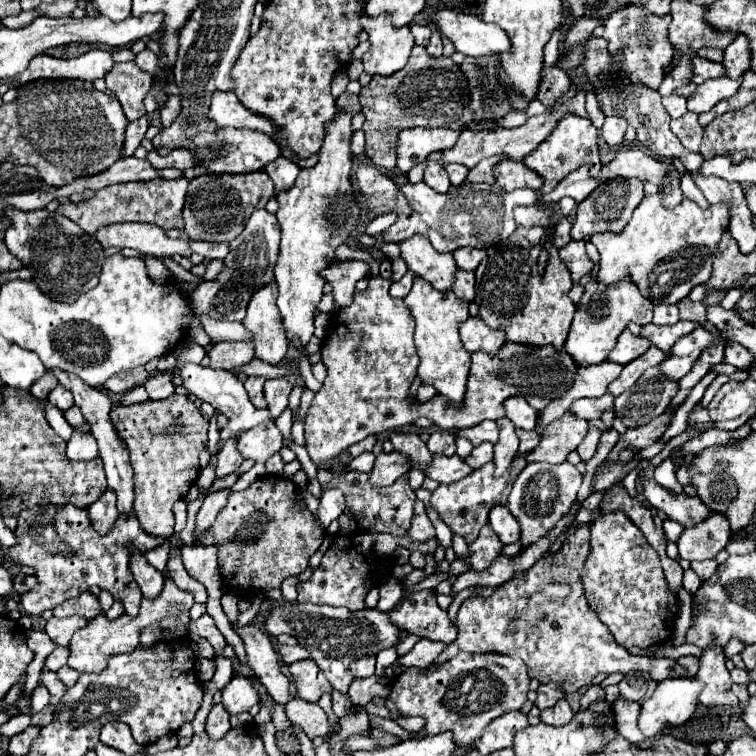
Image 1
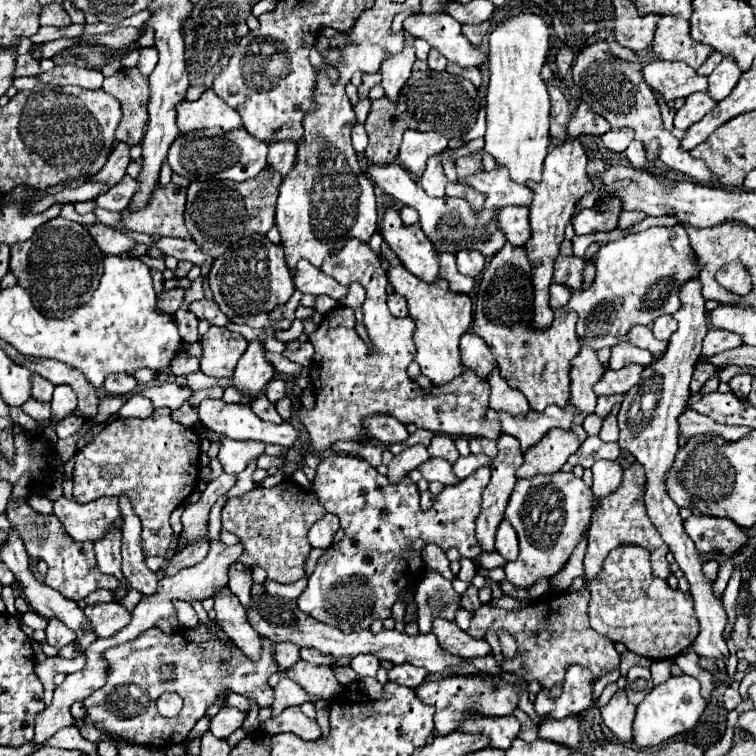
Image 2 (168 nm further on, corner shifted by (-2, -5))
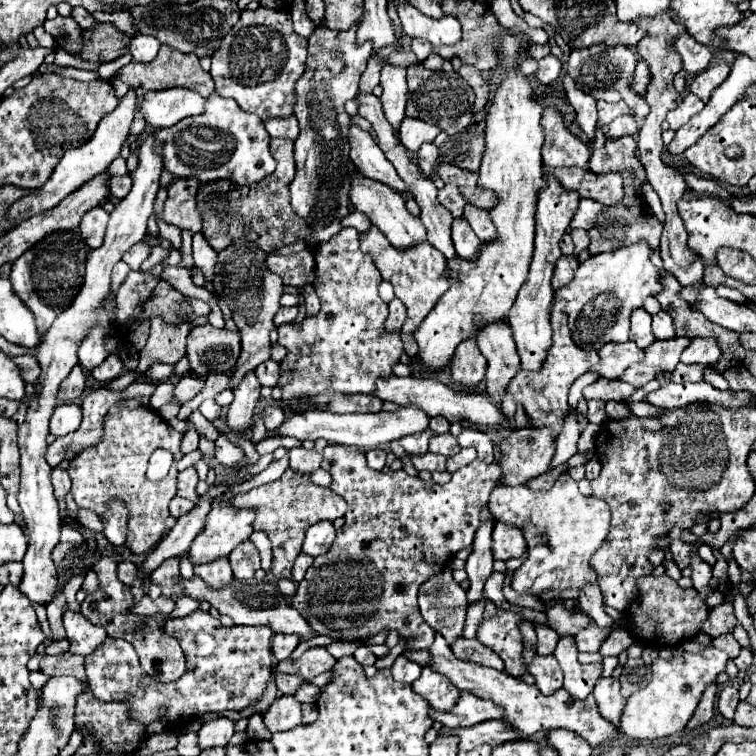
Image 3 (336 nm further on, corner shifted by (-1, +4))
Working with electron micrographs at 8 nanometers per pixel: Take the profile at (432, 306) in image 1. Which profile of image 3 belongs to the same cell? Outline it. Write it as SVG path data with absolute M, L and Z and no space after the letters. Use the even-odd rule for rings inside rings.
M376 227L362 233L360 243L362 243L362 251L372 253L374 265L382 273L382 279L390 281L394 285L396 297L408 309L408 319L406 319L406 323L402 327L402 341L404 341L406 355L416 357L418 355L418 343L416 343L414 331L420 327L422 319L430 313L430 309L436 305L440 295L450 287L450 277L446 277L446 257L438 249L428 245L426 241L412 247L412 249L396 249L396 247L392 247L388 243L386 235L380 233Z

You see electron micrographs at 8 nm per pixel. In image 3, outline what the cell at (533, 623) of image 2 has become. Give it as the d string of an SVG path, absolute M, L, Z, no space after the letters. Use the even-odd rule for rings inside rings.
M590 619L588 627L584 627L578 635L576 635L576 645L578 645L578 651L588 651L588 653L596 653L600 651L600 645L602 641L610 635L612 629L600 629L596 625L596 621Z

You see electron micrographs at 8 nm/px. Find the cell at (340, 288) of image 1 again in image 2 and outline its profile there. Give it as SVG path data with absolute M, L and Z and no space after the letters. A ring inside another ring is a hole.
M299 260L295 266L295 276L293 276L295 288L303 294L327 294L335 300L341 300L347 292L345 286L339 286L339 282L335 282L331 276L323 274L319 268L311 266L311 262L307 260Z

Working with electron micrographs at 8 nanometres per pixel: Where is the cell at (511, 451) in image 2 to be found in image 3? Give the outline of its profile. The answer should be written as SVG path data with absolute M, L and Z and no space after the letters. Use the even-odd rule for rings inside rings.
M494 519L490 521L484 521L476 535L474 535L474 545L472 545L472 553L466 561L466 573L468 573L468 581L470 581L470 587L468 587L468 601L474 603L482 597L482 587L486 583L486 579L490 577L492 573L492 527L494 527Z

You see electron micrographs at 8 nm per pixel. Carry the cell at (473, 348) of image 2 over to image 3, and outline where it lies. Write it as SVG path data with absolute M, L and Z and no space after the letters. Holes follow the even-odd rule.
M476 337L462 341L452 357L452 381L464 385L476 385L484 379L486 373L486 359L482 357Z

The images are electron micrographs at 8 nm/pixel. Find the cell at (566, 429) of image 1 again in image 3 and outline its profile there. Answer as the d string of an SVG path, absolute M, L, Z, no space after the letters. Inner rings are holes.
M518 429L500 445L502 483L518 485L542 475L554 457L556 437L550 429Z

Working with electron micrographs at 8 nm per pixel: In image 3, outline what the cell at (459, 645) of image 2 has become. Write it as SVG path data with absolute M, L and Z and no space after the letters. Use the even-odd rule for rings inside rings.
M456 637L454 643L452 643L452 651L458 659L470 659L470 661L476 661L476 663L482 663L482 665L488 665L488 667L494 667L498 671L504 669L500 657L486 645L482 645L478 639L466 639L466 637Z

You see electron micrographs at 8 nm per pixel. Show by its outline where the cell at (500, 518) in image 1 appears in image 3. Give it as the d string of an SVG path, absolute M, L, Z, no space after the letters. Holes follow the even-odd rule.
M496 523L494 533L492 533L492 553L496 559L510 559L510 557L520 557L526 551L526 541L522 537L522 531L514 525L506 523Z

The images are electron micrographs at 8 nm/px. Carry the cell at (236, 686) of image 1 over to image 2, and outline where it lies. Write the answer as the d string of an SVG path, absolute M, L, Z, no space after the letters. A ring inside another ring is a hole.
M225 706L225 708L221 708L219 714L211 720L209 730L211 730L211 734L213 734L215 738L227 740L237 728L241 728L243 720L245 720L245 714L243 714L243 712L239 712L237 708Z

